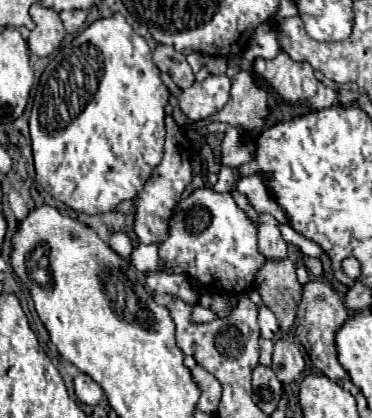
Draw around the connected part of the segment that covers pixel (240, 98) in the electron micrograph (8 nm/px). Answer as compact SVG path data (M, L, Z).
M240 70L232 80L232 90L226 106L212 118L198 124L198 128L206 128L212 120L218 120L238 126L244 132L254 132L260 128L260 120L264 120L264 116L268 116L266 92L252 72Z

